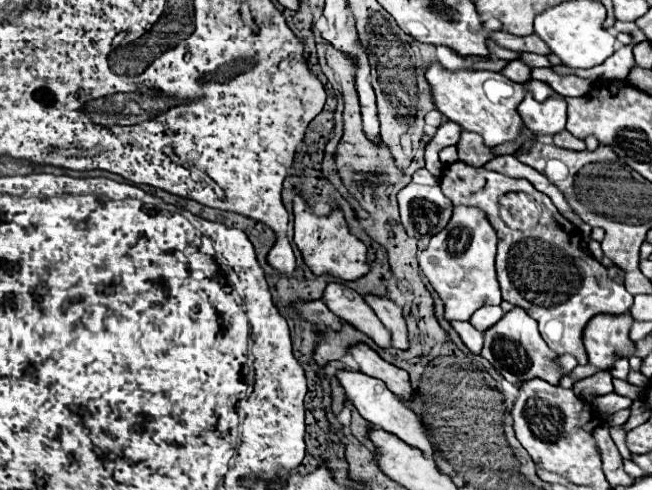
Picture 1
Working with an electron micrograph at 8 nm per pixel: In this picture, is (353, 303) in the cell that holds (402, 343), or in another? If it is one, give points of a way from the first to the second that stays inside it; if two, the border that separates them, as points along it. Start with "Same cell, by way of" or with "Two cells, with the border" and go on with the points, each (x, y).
Two cells, with the border (363, 296), (368, 305), (376, 312), (384, 327), (391, 333), (392, 346)

